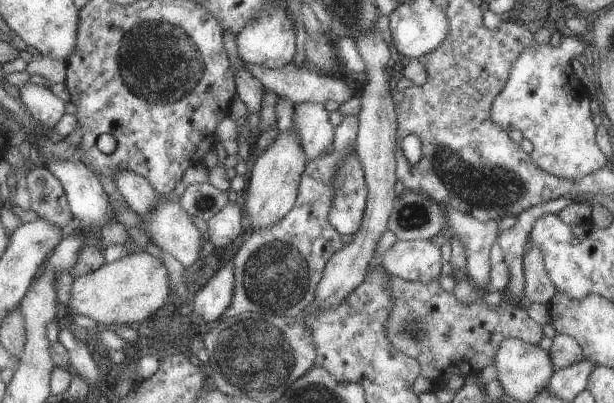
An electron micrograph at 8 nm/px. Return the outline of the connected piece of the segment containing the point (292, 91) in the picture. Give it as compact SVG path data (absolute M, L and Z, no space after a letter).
M290 62L279 69L269 69L253 64L246 66L250 74L263 84L266 91L273 92L278 98L290 100L293 104L299 102L323 103L325 100L332 100L339 105L353 96L350 88L340 78L332 77L332 75L327 76L316 68L312 68L308 63L295 66Z

